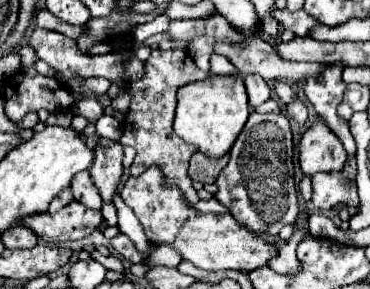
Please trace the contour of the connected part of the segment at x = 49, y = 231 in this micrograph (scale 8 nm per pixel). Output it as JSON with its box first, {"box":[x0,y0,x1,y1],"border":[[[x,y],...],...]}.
{"box":[20,200,102,244],"border":[[[74,200],[56,214],[42,212],[40,216],[28,216],[28,220],[20,220],[20,226],[30,228],[48,244],[64,244],[90,236],[100,222],[102,214],[98,210],[84,208],[84,204]]]}

